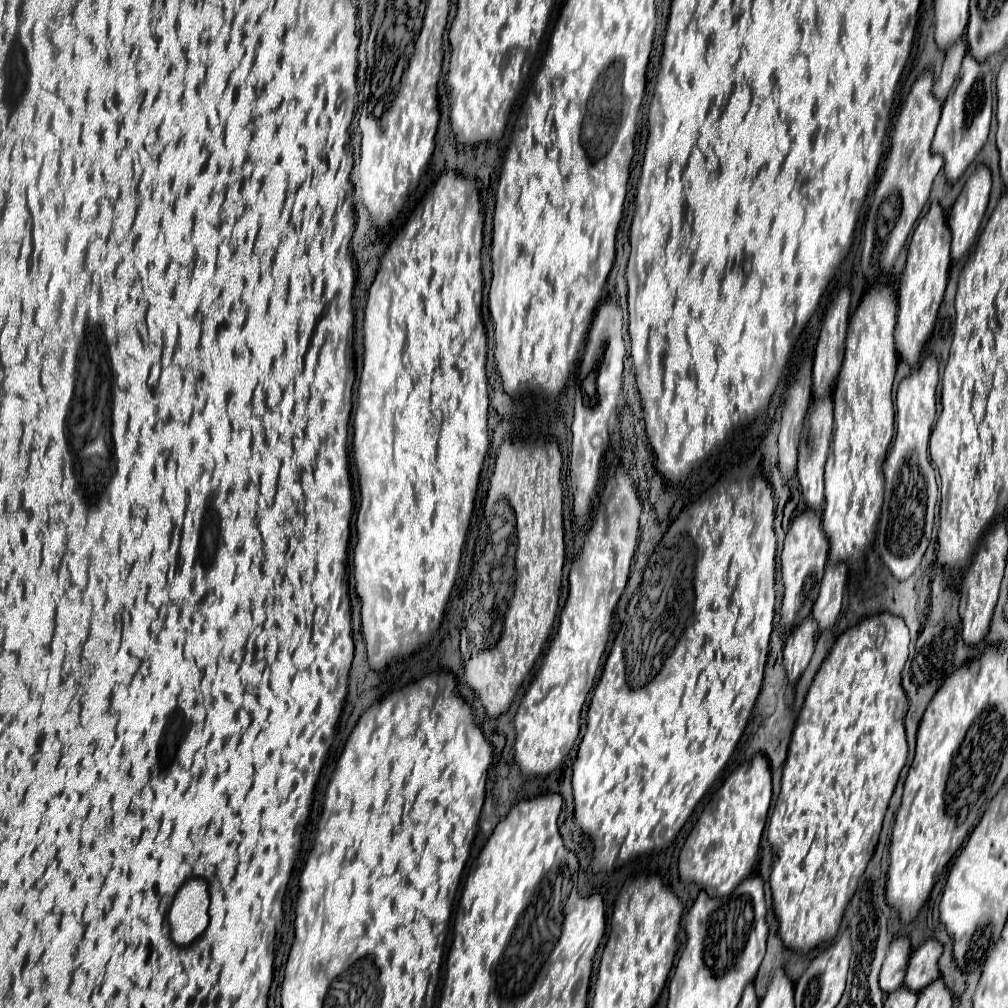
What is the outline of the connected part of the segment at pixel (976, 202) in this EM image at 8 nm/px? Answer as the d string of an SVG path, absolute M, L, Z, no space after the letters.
M979 164L967 178L947 218L947 226L953 236L951 258L955 262L961 260L971 250L977 238L979 224L987 210L989 190L991 190L991 172L987 166Z

